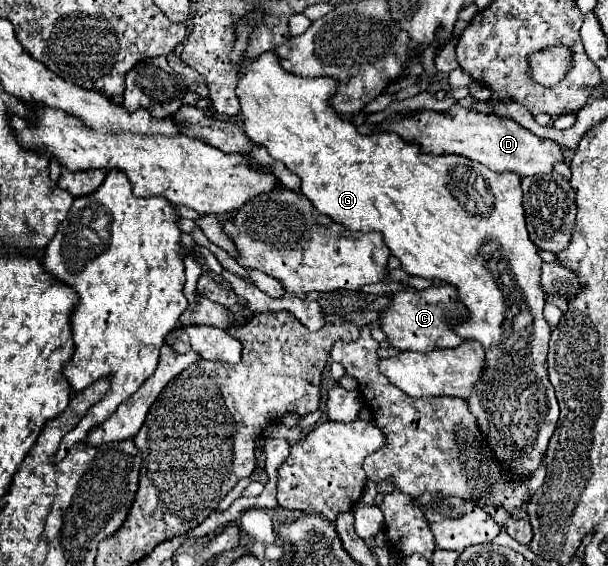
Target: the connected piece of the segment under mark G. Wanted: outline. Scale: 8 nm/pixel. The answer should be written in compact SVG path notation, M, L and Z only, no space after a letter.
M263 53L257 61L249 61L249 63L241 63L243 75L241 81L237 85L237 95L241 101L241 113L243 113L243 123L245 123L245 133L249 135L251 141L265 145L269 155L277 161L283 161L285 167L289 171L293 171L299 179L301 179L301 193L315 205L315 209L319 209L319 213L333 217L333 221L341 223L345 229L351 231L377 231L383 235L385 245L389 247L391 255L397 257L401 261L401 269L413 277L423 277L423 279L433 279L433 281L445 281L449 285L453 285L457 289L457 299L465 305L465 309L469 311L469 319L459 319L453 325L455 333L461 339L473 339L479 341L485 347L485 371L481 377L481 383L475 383L473 387L473 395L469 395L467 405L469 411L475 415L477 419L477 427L481 427L481 433L485 435L485 443L491 447L493 451L493 459L501 461L501 467L507 469L509 479L513 481L523 481L527 477L531 477L531 473L541 465L543 455L547 451L547 443L555 431L557 419L559 419L559 405L555 399L555 391L553 385L549 383L547 377L547 349L549 349L549 337L551 337L551 329L543 317L543 289L541 289L541 257L537 255L537 247L531 243L529 233L525 229L525 211L521 205L521 177L515 173L493 173L491 169L473 163L465 157L459 155L423 155L421 149L417 145L405 143L397 133L375 133L375 135L359 135L355 125L349 121L343 121L329 105L329 97L335 93L337 89L337 81L329 79L329 77L315 77L315 79L303 79L299 75L291 75L287 73L279 63L277 57L273 53Z

